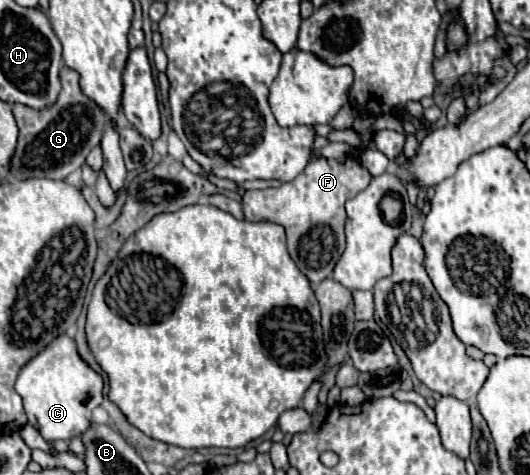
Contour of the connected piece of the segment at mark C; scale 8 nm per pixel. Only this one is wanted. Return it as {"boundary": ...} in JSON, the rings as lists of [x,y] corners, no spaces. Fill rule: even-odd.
{"boundary":[[[58,335],[38,355],[34,355],[18,373],[16,391],[24,401],[28,423],[52,443],[72,439],[90,427],[92,411],[102,403],[102,377],[80,357],[76,341],[68,335]]]}

